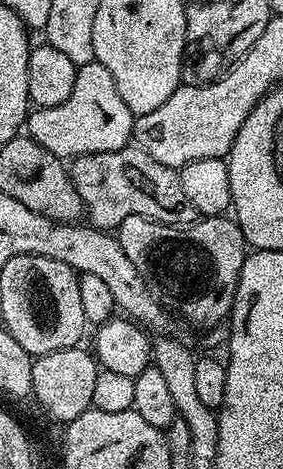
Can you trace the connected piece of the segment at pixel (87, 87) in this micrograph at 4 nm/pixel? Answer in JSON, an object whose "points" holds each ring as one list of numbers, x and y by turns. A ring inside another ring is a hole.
{"points":[[95,62,78,65,76,86,72,86,68,99,60,102,60,106,34,108,24,128,30,139,47,148,54,156,73,158,115,152,127,147,134,135,135,119,134,113,124,106,124,98,120,98,120,90,116,90,112,74]]}

